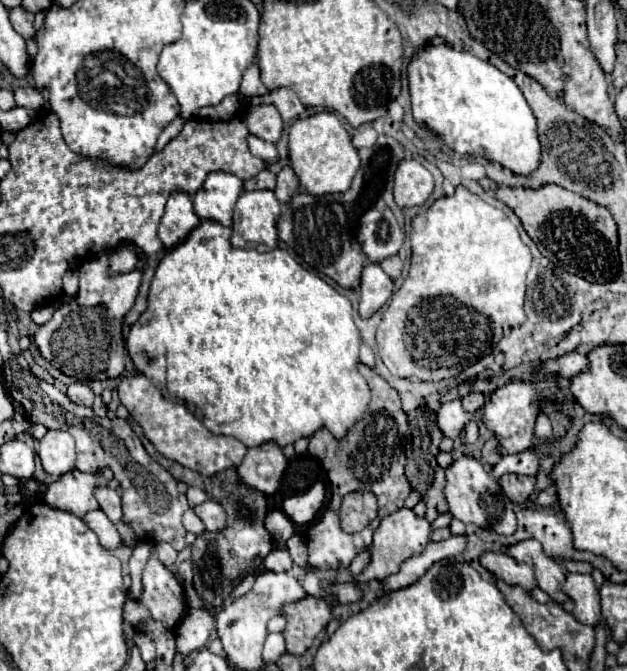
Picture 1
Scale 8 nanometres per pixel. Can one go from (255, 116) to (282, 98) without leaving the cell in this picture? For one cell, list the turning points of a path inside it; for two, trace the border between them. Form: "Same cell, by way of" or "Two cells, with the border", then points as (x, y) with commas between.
Two cells, with the border (249, 105), (258, 105), (261, 103), (273, 104), (278, 109), (278, 112), (280, 113), (280, 116), (282, 117), (282, 120), (284, 122)

